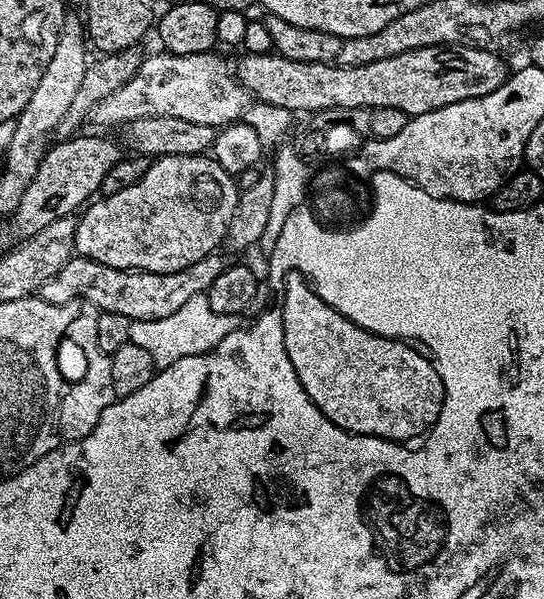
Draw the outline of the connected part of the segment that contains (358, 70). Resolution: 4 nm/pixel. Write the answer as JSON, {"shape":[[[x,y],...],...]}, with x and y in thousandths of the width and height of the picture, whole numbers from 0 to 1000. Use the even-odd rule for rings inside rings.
{"shape":[[[842,75],[770,80],[662,112],[557,107],[511,95],[507,87],[445,93],[432,125],[472,169],[520,179],[533,189],[594,182],[669,182],[724,179],[752,194],[783,190],[831,172],[901,157],[926,139],[936,112],[897,80]]]}

